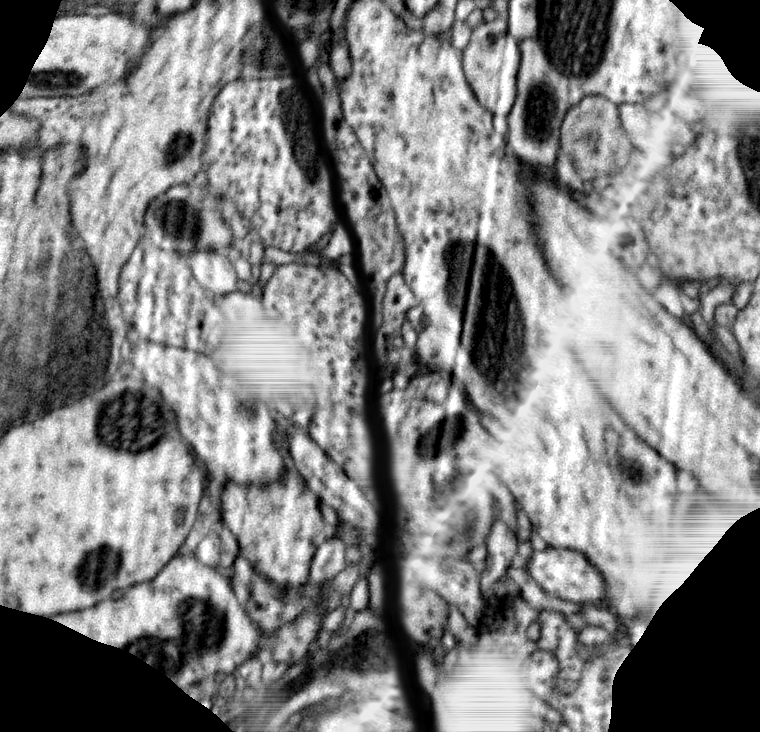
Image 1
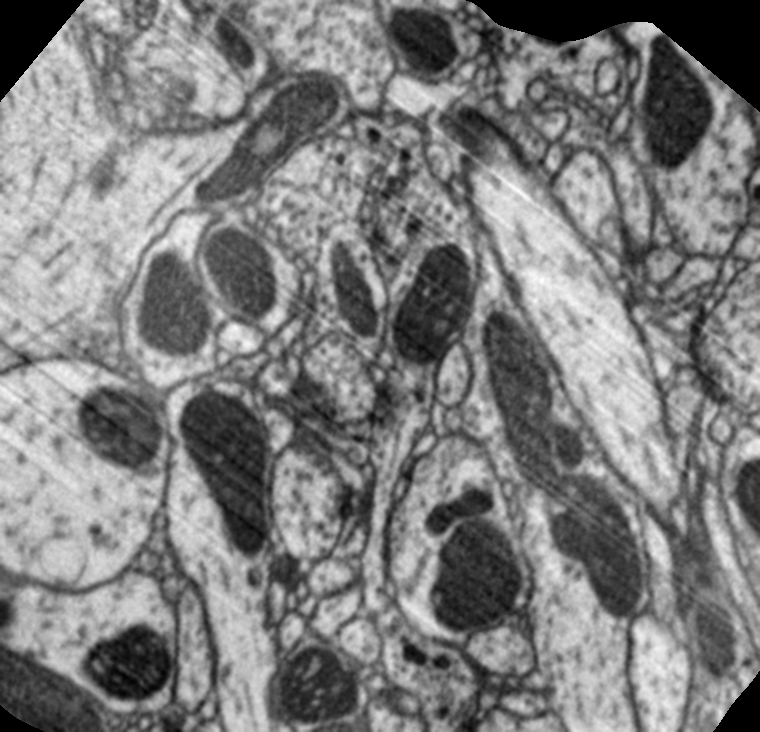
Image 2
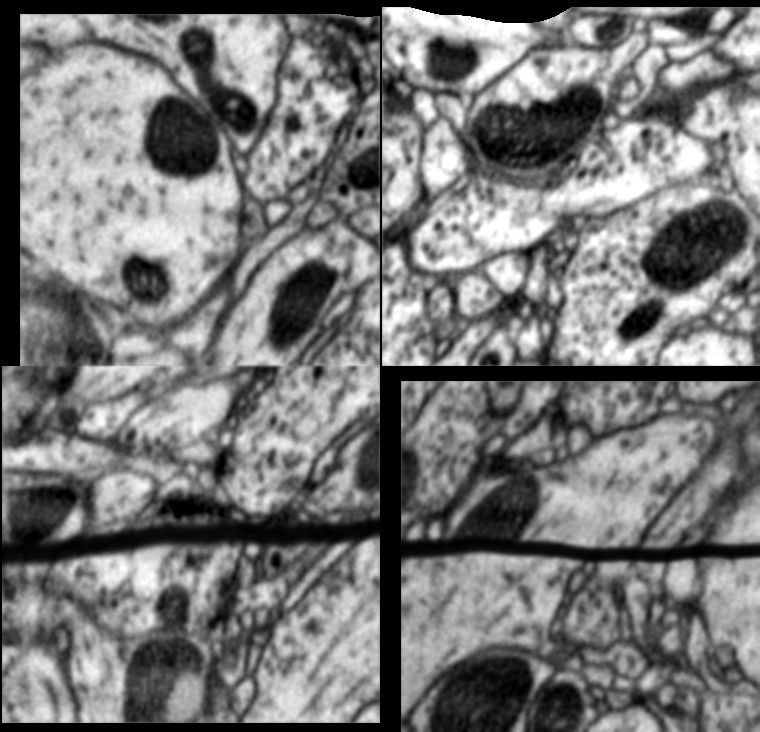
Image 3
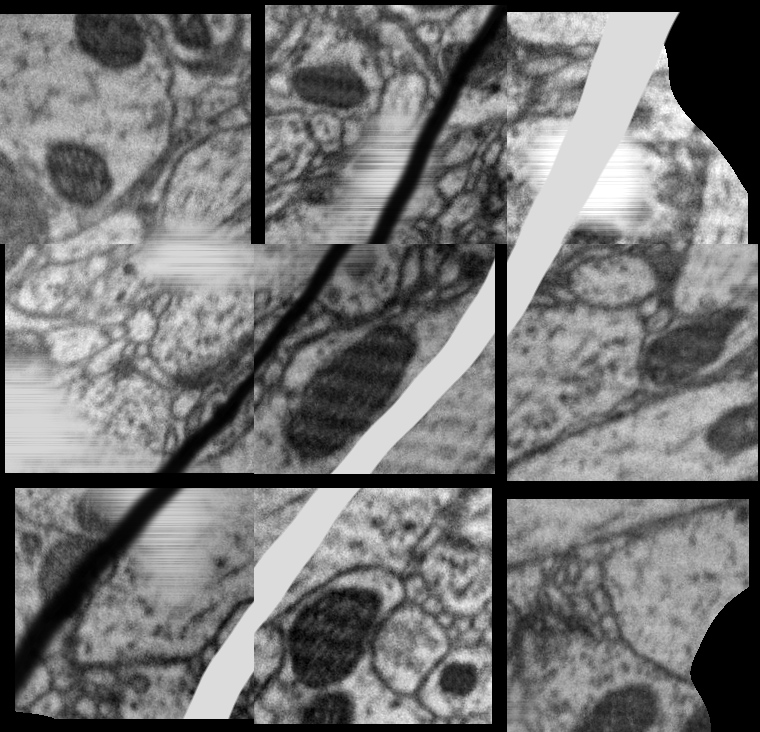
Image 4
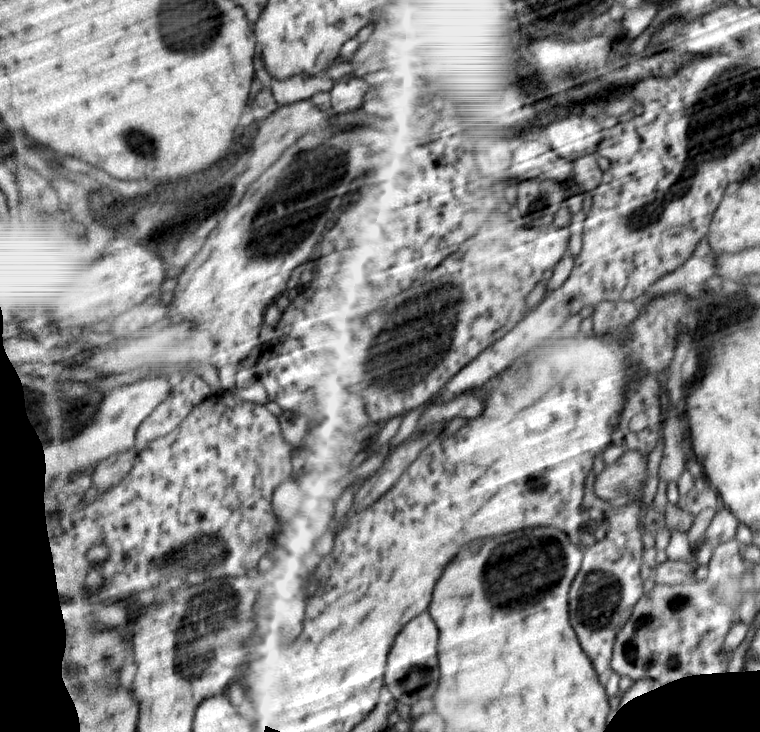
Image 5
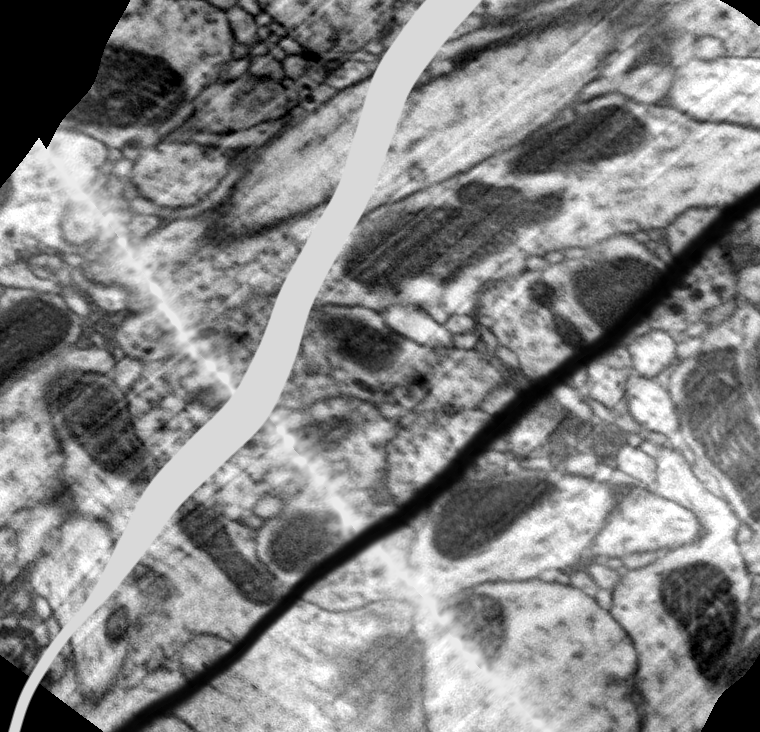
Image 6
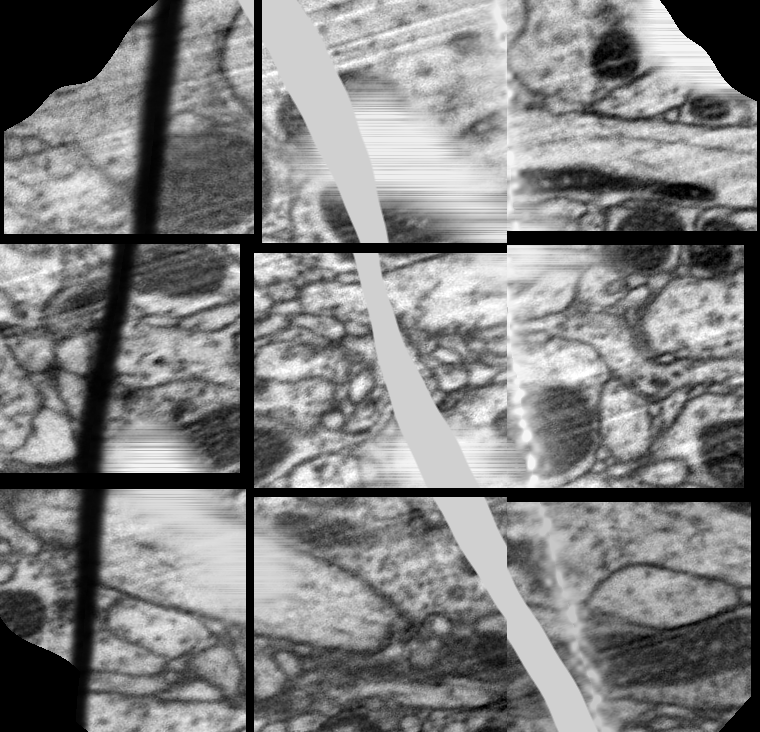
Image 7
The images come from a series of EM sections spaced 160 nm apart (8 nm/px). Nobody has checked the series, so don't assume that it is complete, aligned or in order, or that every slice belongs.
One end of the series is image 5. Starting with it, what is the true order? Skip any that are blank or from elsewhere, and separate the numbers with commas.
5, 3, 4, 1, 6, 2, 7

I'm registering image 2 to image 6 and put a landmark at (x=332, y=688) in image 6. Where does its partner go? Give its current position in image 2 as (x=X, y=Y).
(x=47, y=293)

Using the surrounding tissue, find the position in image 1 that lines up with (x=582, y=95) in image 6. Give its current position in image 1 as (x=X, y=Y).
(x=663, y=444)

